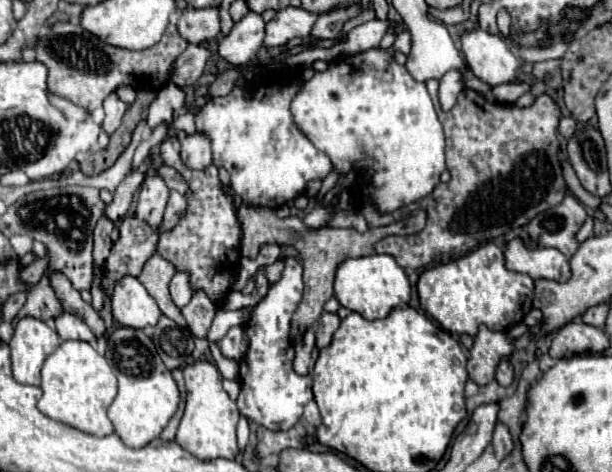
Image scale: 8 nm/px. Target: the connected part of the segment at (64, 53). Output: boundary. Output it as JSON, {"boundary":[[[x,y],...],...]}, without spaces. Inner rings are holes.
{"boundary":[[[55,23],[37,39],[37,61],[45,63],[49,69],[49,91],[73,101],[75,105],[95,111],[101,107],[103,99],[121,85],[129,85],[135,91],[159,91],[167,85],[175,59],[187,49],[187,39],[177,31],[177,25],[169,25],[163,39],[143,51],[123,51],[119,47],[107,45],[95,35],[73,23]]]}

